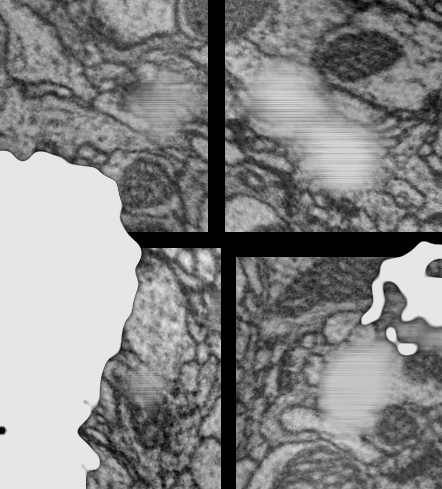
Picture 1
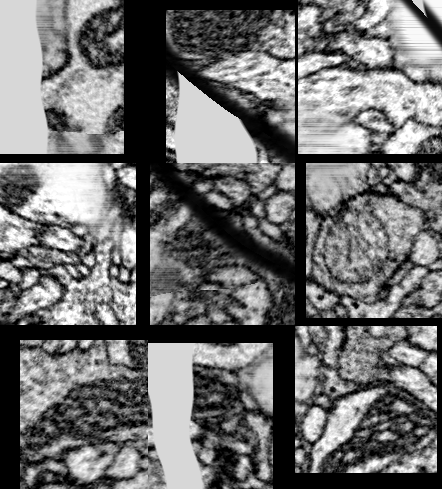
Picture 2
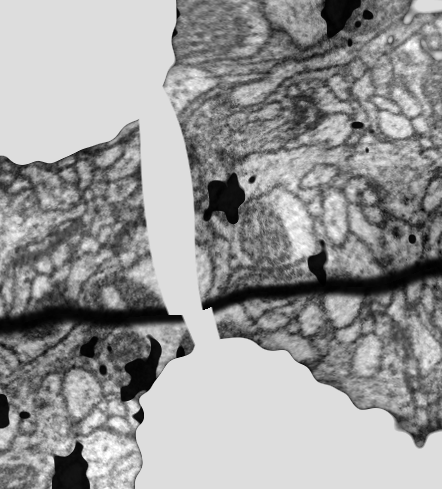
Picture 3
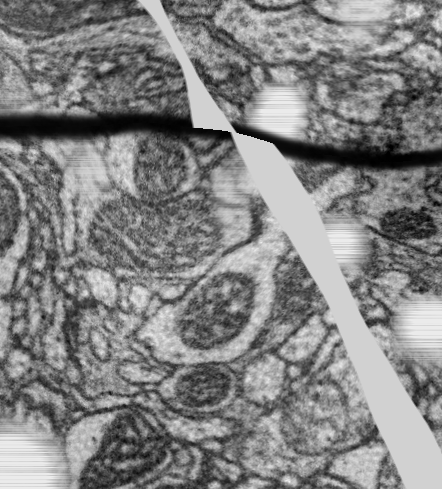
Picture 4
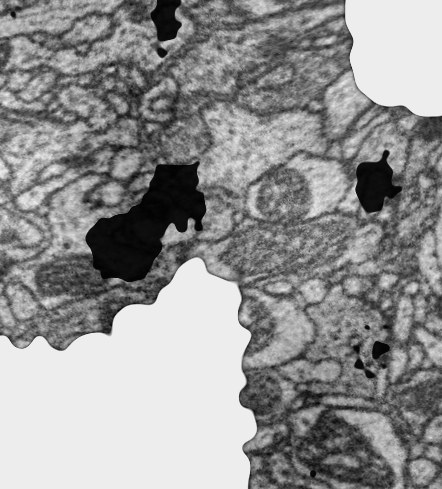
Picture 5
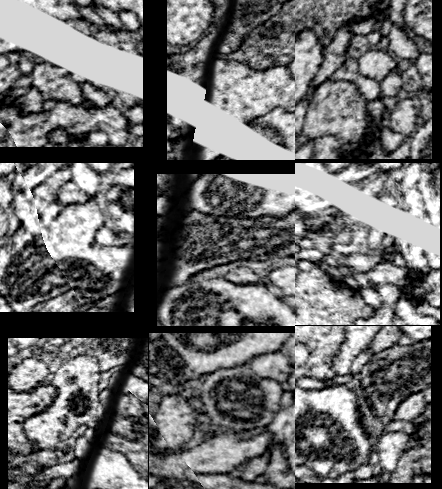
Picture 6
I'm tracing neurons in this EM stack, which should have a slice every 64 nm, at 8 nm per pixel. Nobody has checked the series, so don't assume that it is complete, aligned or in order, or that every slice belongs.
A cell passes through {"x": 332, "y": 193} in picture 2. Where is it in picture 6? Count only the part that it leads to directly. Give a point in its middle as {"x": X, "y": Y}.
{"x": 174, "y": 424}

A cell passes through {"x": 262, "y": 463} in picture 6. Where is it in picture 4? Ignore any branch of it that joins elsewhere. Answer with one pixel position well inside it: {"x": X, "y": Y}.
{"x": 234, "y": 471}

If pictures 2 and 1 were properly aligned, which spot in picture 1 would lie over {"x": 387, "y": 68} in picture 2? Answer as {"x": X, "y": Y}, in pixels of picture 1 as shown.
{"x": 96, "y": 108}

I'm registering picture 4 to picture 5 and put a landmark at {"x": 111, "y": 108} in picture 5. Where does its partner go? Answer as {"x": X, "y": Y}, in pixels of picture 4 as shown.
{"x": 347, "y": 98}

